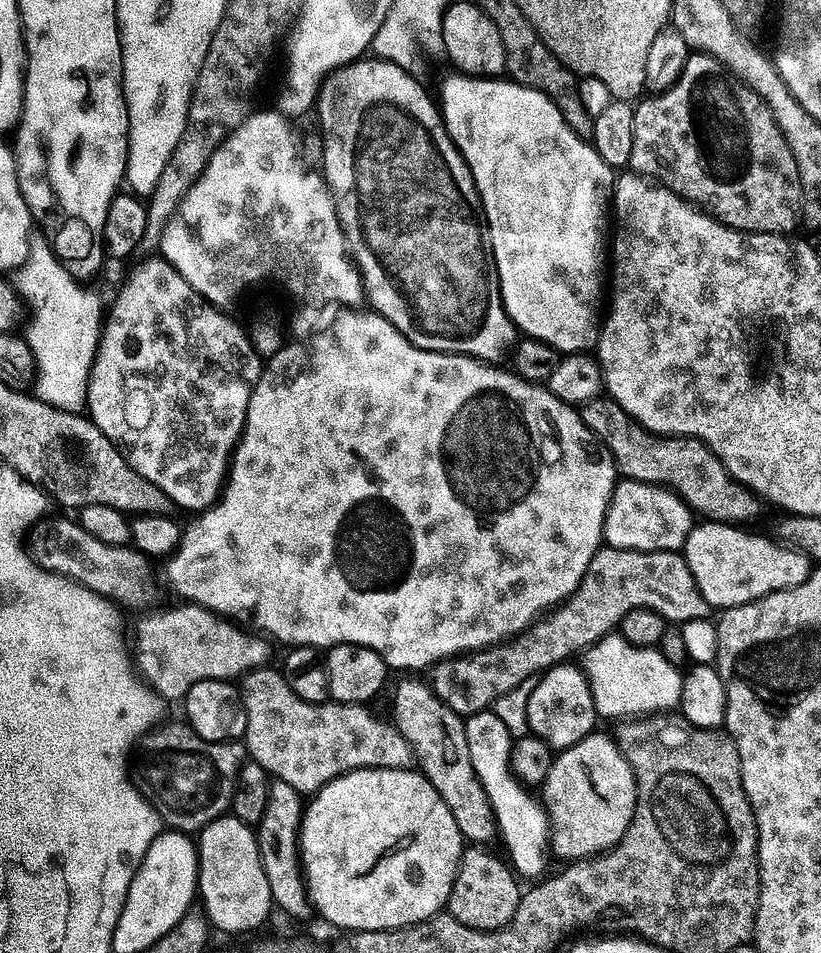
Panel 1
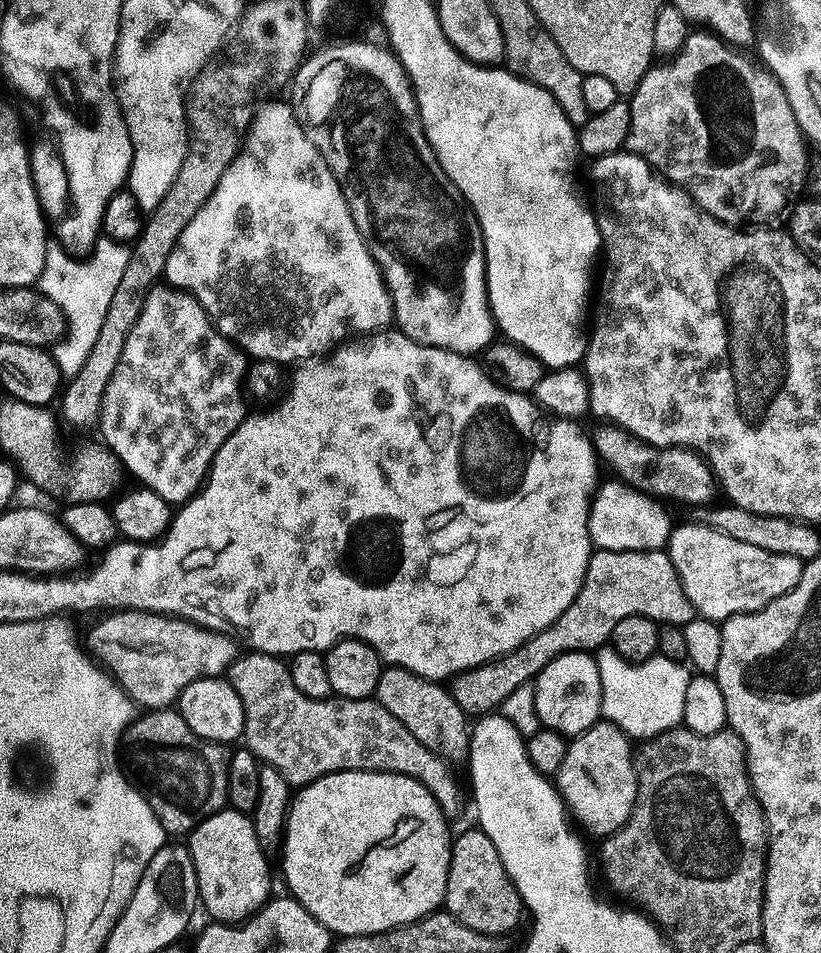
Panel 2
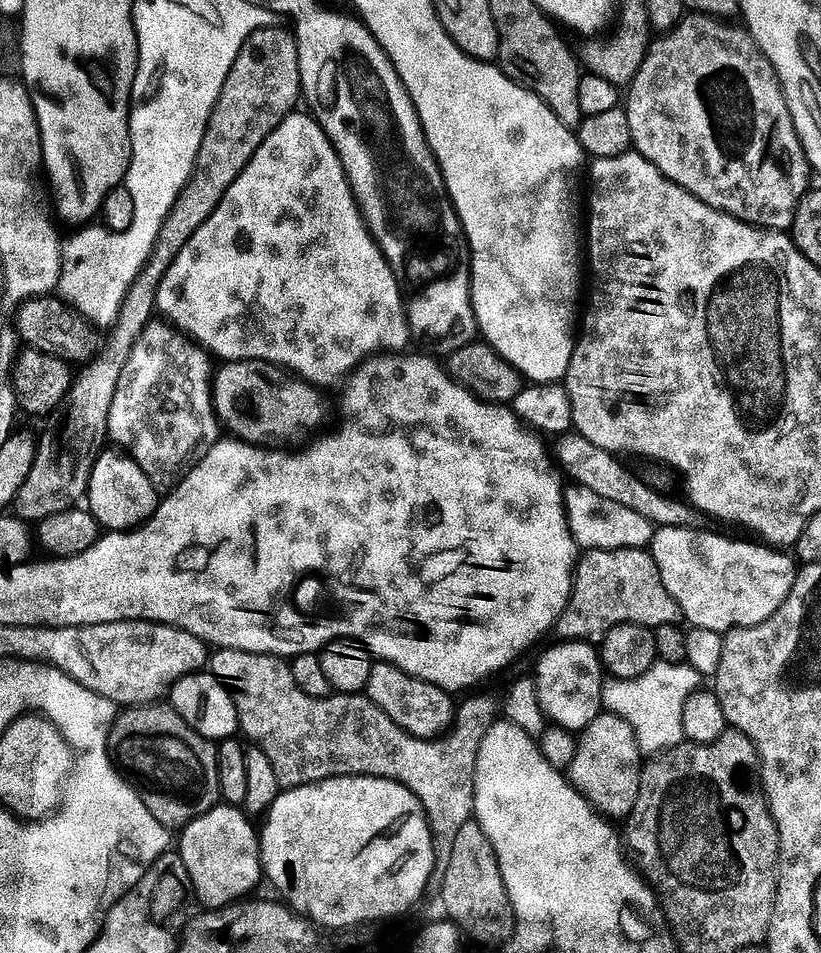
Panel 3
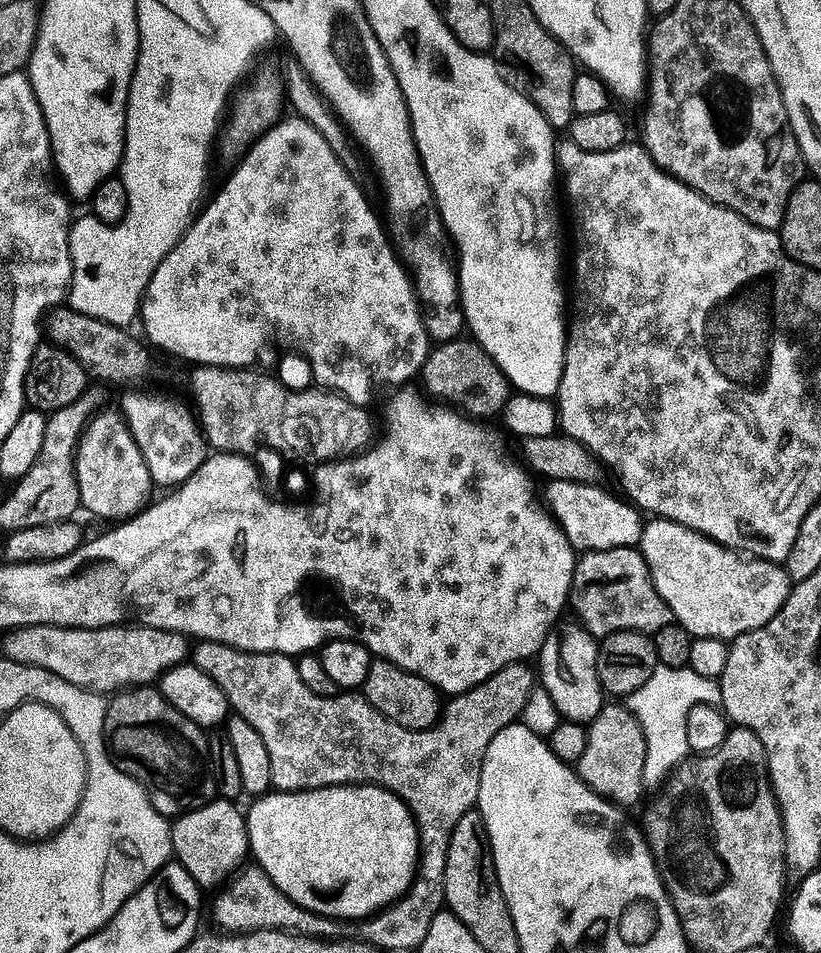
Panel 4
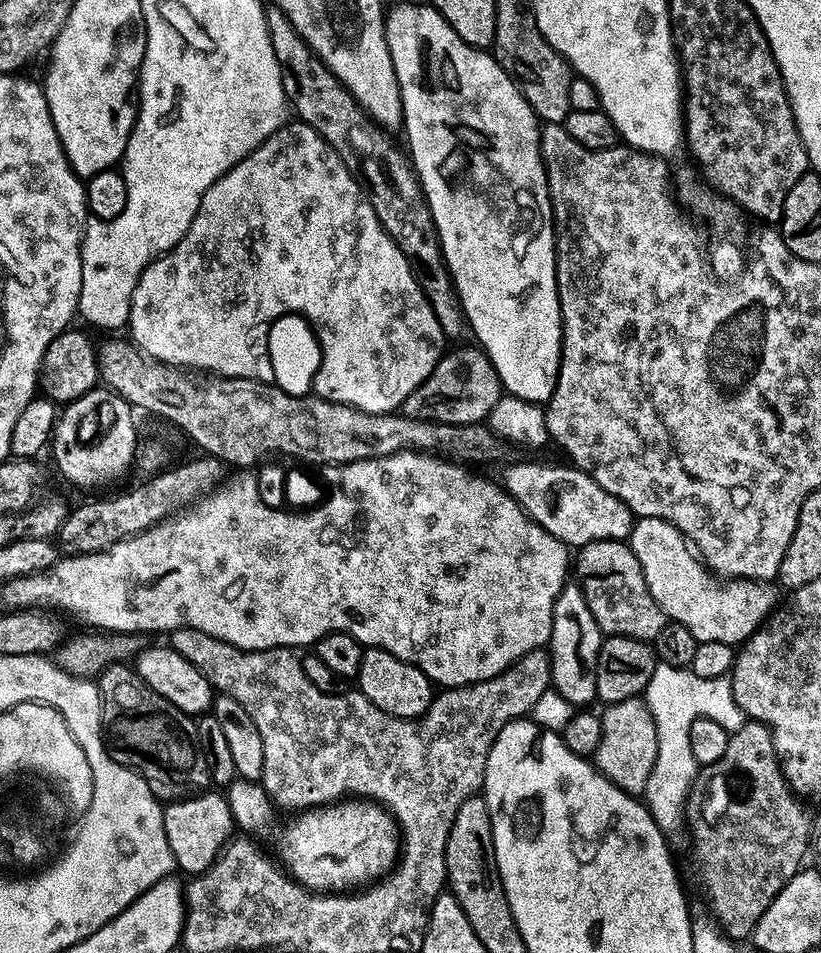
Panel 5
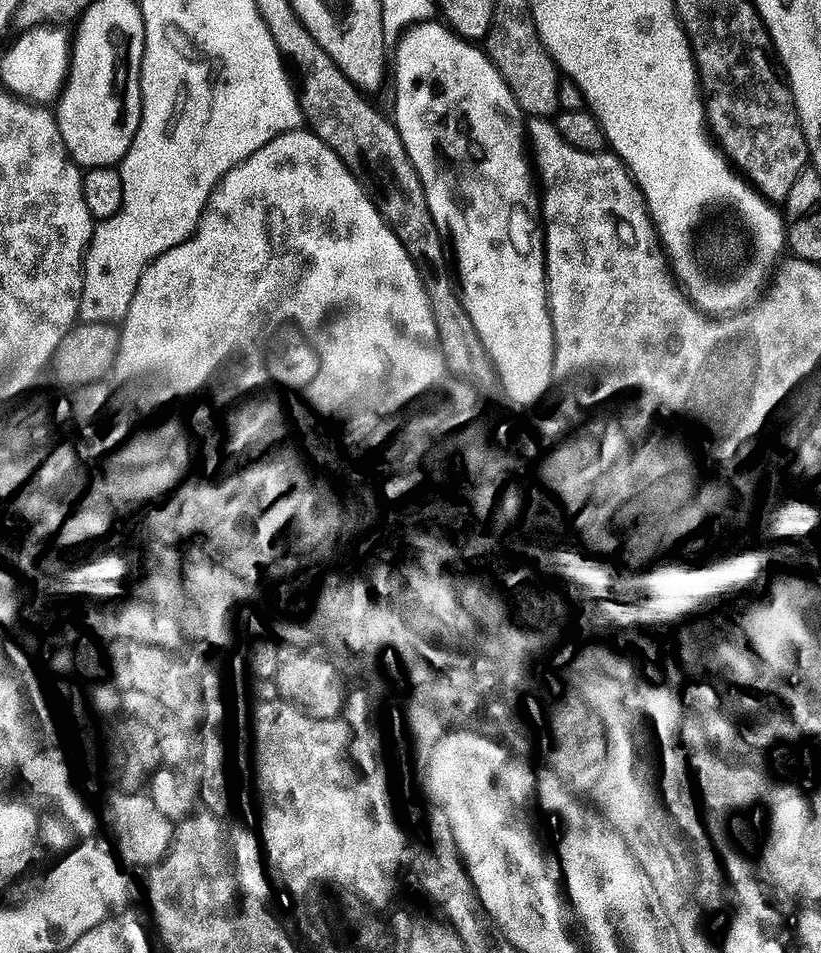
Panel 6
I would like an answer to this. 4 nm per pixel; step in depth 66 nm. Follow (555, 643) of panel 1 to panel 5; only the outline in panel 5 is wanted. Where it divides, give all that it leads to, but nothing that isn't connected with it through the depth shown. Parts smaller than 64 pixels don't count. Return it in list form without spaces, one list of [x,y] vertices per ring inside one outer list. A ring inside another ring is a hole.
[[[596,540],[590,546],[579,549],[580,561],[575,561],[574,572],[581,576],[584,597],[588,603],[590,614],[600,627],[605,637],[625,636],[635,640],[654,642],[662,630],[670,623],[667,614],[658,606],[657,600],[650,594],[646,585],[646,574],[642,570],[642,562],[638,560],[627,543],[618,540]]]

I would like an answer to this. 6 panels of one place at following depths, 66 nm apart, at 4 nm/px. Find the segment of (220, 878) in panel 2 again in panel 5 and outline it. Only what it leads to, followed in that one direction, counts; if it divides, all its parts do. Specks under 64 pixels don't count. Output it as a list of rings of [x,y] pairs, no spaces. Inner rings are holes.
[[[209,790],[202,796],[195,796],[193,800],[169,803],[164,810],[164,825],[177,869],[181,873],[189,872],[189,877],[195,878],[209,872],[220,859],[233,839],[236,820],[232,816],[232,808],[228,805],[227,795]]]

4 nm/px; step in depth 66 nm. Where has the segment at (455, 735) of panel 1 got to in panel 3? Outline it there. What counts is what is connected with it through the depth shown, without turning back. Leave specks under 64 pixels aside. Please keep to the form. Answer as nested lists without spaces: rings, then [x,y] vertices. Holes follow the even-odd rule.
[[[373,663],[366,695],[395,724],[402,726],[402,730],[406,730],[411,736],[416,736],[420,740],[441,739],[456,723],[458,704],[457,701],[452,701],[455,700],[453,693],[444,692],[438,686],[434,686],[422,678],[406,674],[406,670],[393,664]]]

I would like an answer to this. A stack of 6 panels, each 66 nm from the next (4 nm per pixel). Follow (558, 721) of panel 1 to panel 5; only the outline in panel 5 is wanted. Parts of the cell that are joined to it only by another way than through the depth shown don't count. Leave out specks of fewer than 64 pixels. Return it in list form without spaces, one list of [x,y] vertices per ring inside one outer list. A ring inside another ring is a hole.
[[[568,583],[555,606],[548,653],[552,657],[553,687],[575,708],[586,708],[597,701],[597,662],[603,641],[603,632],[590,614],[583,587]]]

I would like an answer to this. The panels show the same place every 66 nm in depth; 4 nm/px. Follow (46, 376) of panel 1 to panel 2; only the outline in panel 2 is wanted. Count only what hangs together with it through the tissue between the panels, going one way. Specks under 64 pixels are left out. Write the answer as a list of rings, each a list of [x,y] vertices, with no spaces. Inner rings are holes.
[[[107,238],[95,245],[94,251],[87,258],[80,259],[69,254],[63,247],[49,247],[44,272],[40,275],[39,291],[63,308],[66,317],[66,335],[54,348],[56,364],[64,378],[75,378],[86,366],[104,325],[103,315],[88,316],[91,312],[99,313],[105,307],[106,296],[118,290],[126,263],[126,248],[123,244]],[[89,259],[89,260],[88,260]],[[84,260],[84,261],[80,261]],[[100,308],[100,309],[99,309]]]

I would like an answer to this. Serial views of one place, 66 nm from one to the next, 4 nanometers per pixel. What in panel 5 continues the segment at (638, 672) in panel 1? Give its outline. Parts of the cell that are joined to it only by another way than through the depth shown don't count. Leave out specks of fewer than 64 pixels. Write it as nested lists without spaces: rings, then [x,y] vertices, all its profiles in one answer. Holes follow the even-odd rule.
[[[664,664],[657,665],[644,701],[658,726],[659,756],[642,798],[655,818],[655,824],[669,840],[669,847],[680,854],[690,846],[687,806],[691,791],[700,776],[700,765],[694,758],[690,745],[691,727],[697,720],[708,717],[731,734],[744,728],[748,719],[734,698],[733,684],[729,677],[706,679],[691,669]]]

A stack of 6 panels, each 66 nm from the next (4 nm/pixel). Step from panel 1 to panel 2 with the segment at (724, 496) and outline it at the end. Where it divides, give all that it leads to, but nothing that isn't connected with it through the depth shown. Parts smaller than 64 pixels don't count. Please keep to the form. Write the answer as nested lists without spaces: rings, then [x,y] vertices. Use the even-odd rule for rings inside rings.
[[[600,426],[600,429],[597,430],[596,436],[594,432],[594,443],[596,445],[596,454],[597,457],[606,465],[608,463],[608,468],[612,472],[616,472],[616,476],[620,480],[625,480],[627,487],[634,492],[641,492],[643,496],[650,496],[655,498],[660,502],[668,502],[664,500],[677,500],[680,504],[692,504],[691,506],[708,506],[713,503],[712,495],[715,492],[718,492],[718,481],[715,476],[712,475],[712,470],[709,468],[708,463],[698,452],[691,451],[686,448],[655,448],[652,444],[643,444],[640,440],[636,440],[629,432],[623,432],[622,429],[615,426]]]

